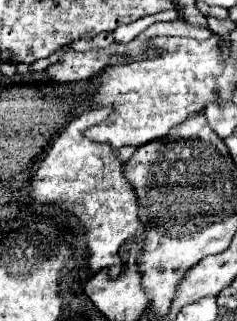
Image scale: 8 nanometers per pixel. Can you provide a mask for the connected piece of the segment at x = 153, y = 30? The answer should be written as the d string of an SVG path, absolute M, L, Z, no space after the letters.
M172 20L172 22L156 22L152 24L146 32L142 32L138 36L138 42L140 40L150 40L150 38L156 38L156 36L166 36L166 37L189 37L196 38L196 40L204 40L210 34L208 28L196 28L192 24L186 24L182 20Z

